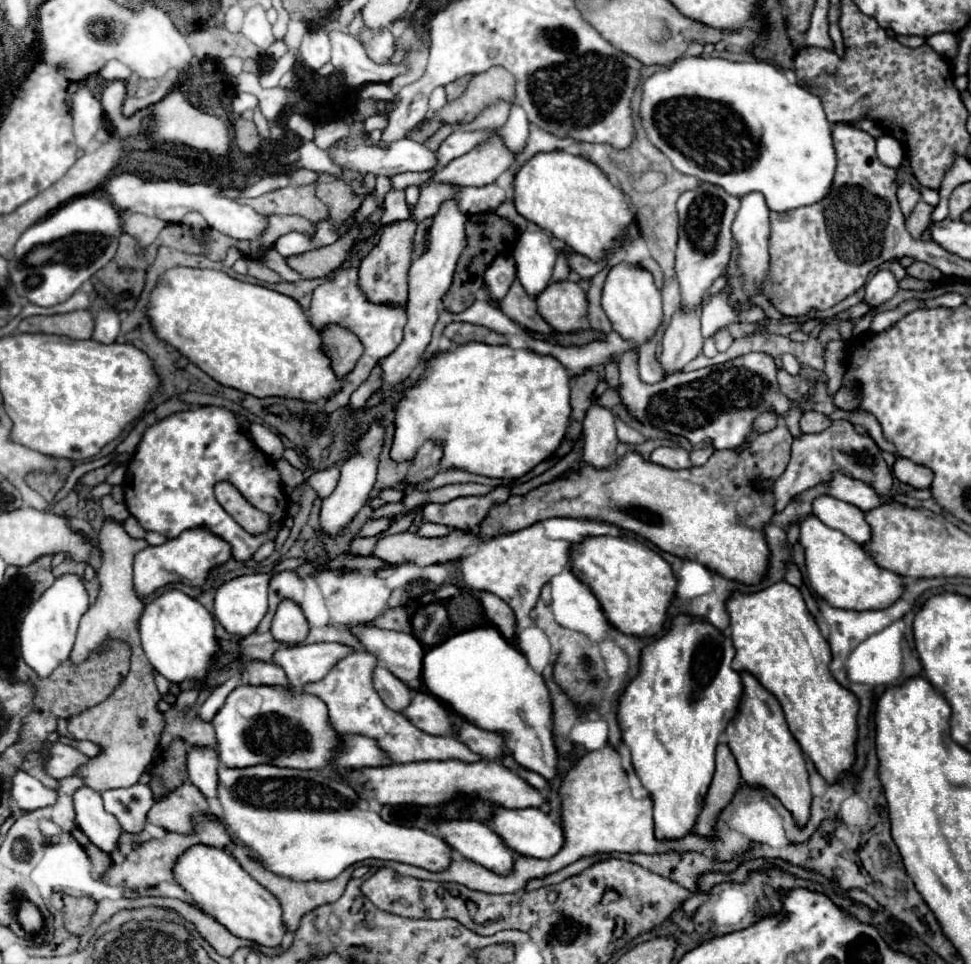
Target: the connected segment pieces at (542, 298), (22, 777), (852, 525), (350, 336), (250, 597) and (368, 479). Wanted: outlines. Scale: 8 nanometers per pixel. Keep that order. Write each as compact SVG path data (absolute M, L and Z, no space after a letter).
M575 282L549 284L537 296L539 314L557 332L573 334L583 330L583 318L587 316L587 294Z
M19 770L13 778L11 796L17 800L19 808L23 810L39 810L57 802L57 792L43 786L37 778L29 776L27 772Z
M821 496L813 502L813 514L827 524L855 540L857 544L869 542L869 522L865 522L865 512L833 496Z
M325 326L321 330L321 336L323 336L323 350L331 356L333 360L333 370L339 378L345 378L345 374L349 374L357 360L361 358L363 354L363 346L361 346L361 340L351 332L351 330L345 330L341 326Z
M249 574L239 576L229 582L225 582L217 594L215 594L215 618L221 622L221 626L235 636L249 636L257 630L261 618L267 610L267 586L269 586L269 574Z
M373 420L369 424L369 428L365 428L361 440L357 442L357 450L353 456L349 456L345 460L345 464L341 466L341 478L337 482L337 488L331 496L323 498L321 502L321 512L319 512L319 524L321 524L321 532L325 532L327 536L337 536L341 532L345 532L345 528L349 526L349 522L357 516L357 512L365 506L373 486L375 486L375 474L377 474L377 464L379 464L379 456L381 456L381 448L383 448L383 438L385 438L385 426L383 420Z

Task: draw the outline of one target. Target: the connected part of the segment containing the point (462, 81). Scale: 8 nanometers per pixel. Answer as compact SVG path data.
M469 76L459 78L459 80L451 82L451 84L447 84L447 86L445 86L445 90L447 90L447 100L449 100L449 102L453 102L453 98L459 98L459 96L465 92L467 82L469 82Z

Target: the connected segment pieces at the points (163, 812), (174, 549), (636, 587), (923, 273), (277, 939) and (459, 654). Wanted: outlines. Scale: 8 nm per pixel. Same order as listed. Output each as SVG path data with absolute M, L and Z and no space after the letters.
M185 782L163 800L155 800L147 820L167 832L173 830L179 834L189 834L189 830L193 830L193 820L207 814L211 814L211 810L201 790Z
M193 528L185 530L177 538L167 540L161 546L147 546L145 550L135 554L135 566L133 566L133 588L139 598L151 596L155 590L167 586L185 582L191 588L201 588L207 582L207 576L211 568L217 568L225 564L231 558L231 548L221 538L213 536L205 528Z
M597 536L573 546L571 572L587 582L597 596L607 620L629 636L655 636L661 632L671 600L677 592L677 578L671 566L643 542L631 536Z
M913 262L909 268L907 268L907 276L913 276L913 278L919 278L919 280L929 280L929 282L937 282L943 274L935 268L935 266L929 266L927 262Z
M199 844L179 856L173 872L177 884L189 894L189 898L197 902L205 914L221 922L231 934L251 940L259 946L281 946L283 936L289 932L285 930L281 904L267 888L253 880L231 854Z
M473 628L429 648L423 658L423 684L461 718L483 730L505 732L505 744L523 768L541 774L545 780L559 776L559 752L553 740L553 706L547 684L497 628Z

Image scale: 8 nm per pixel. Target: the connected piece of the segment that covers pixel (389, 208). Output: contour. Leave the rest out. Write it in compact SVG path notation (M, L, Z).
M401 190L389 192L381 224L389 224L395 220L407 220L407 218L409 218L409 208L405 204L405 192L401 192Z

